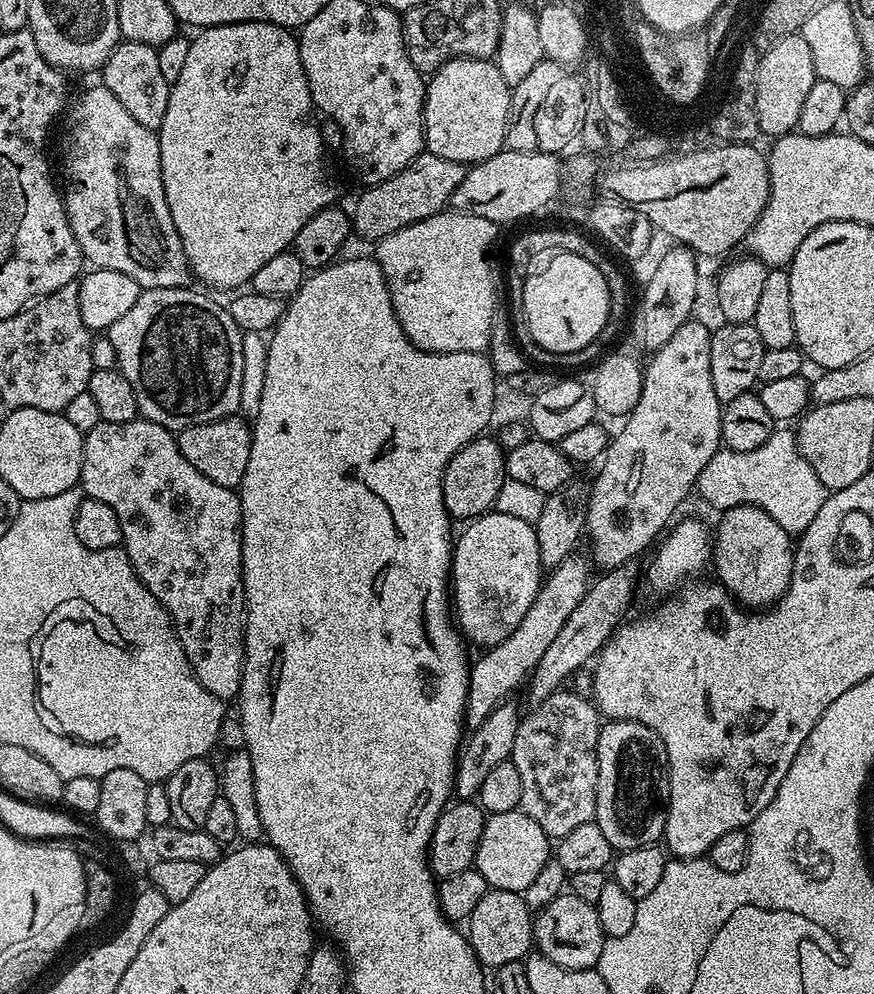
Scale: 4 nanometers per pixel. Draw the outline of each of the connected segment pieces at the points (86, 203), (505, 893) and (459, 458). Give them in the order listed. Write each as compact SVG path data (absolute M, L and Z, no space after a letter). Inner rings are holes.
M103 86L86 89L74 104L75 100L66 112L68 133L64 136L62 192L70 230L74 230L74 238L78 238L85 261L97 268L118 270L118 274L134 278L142 290L189 287L194 280L192 267L188 265L186 250L182 250L178 230L174 230L174 218L170 218L170 206L162 186L159 135L138 123L123 108L122 102Z
M493 888L484 895L482 902L478 902L478 906L474 906L474 914L468 916L466 935L474 954L485 969L495 970L515 960L523 961L528 953L533 951L534 912L533 909L528 909L524 899L519 892Z
M481 434L470 441L450 462L442 478L442 498L449 517L456 522L467 522L483 516L495 505L498 494L502 490L506 473L504 462L506 452L500 447L496 438L488 434ZM460 520L460 521L459 521Z

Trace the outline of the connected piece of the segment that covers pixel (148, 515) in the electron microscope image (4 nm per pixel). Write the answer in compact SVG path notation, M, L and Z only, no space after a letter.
M143 418L124 423L100 421L85 433L80 488L87 499L106 502L106 506L118 514L118 522L122 522L122 547L146 590L150 590L170 614L186 658L228 660L228 652L208 652L208 656L200 652L200 656L196 656L196 648L188 648L188 636L196 636L196 628L200 628L196 620L212 620L212 624L216 624L216 628L212 628L212 644L228 648L228 644L236 644L236 636L228 640L232 624L244 624L239 493L218 486L204 476L186 460L169 429Z

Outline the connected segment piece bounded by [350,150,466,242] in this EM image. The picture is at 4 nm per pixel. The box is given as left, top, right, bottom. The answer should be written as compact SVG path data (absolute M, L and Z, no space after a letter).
M427 150L421 152L406 167L398 170L398 174L386 178L380 184L373 184L363 189L365 192L356 200L356 209L351 209L350 212L355 235L357 237L360 235L369 242L375 242L394 234L394 230L402 230L411 224L429 220L434 214L445 211L451 205L454 190L458 190L458 182L462 182L465 171L465 165L450 162L450 158L438 158L438 154Z

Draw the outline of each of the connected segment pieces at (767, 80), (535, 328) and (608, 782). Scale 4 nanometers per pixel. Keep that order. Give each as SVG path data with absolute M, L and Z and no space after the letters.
M802 34L778 38L778 42L763 49L756 75L756 113L758 126L765 137L789 135L799 125L806 94L810 94L810 86L814 86L817 79L814 57Z
M562 252L549 255L546 268L525 279L522 306L530 338L534 338L542 350L551 352L555 357L582 350L582 346L589 346L599 338L607 326L611 292L607 279L594 262L588 262L578 254Z
M608 720L601 727L596 743L598 754L598 786L594 823L606 834L613 850L625 852L638 846L656 844L661 839L668 813L668 755L662 738L650 726L633 720Z

